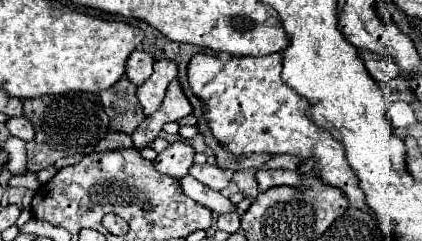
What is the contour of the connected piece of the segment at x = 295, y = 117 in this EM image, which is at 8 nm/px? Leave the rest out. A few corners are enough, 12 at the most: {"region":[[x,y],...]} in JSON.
{"region":[[196,54],[188,82],[220,146],[314,158],[372,214],[344,148],[282,82],[282,54]]}

